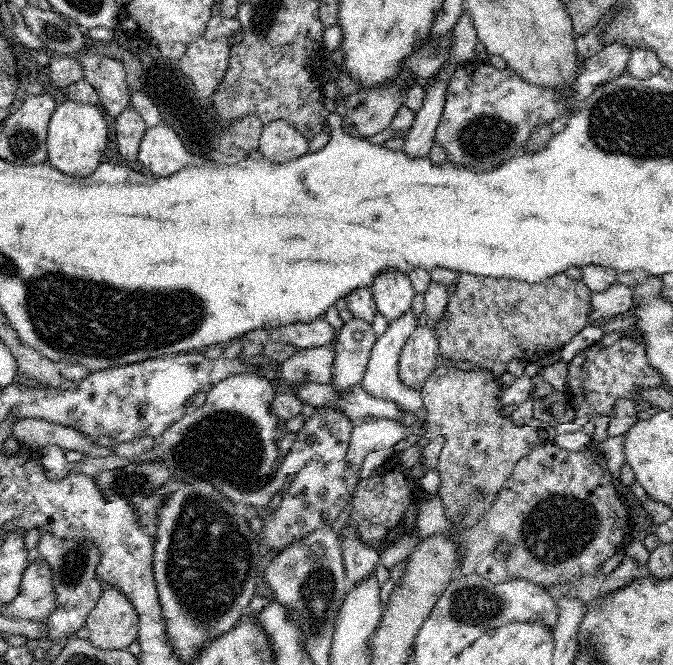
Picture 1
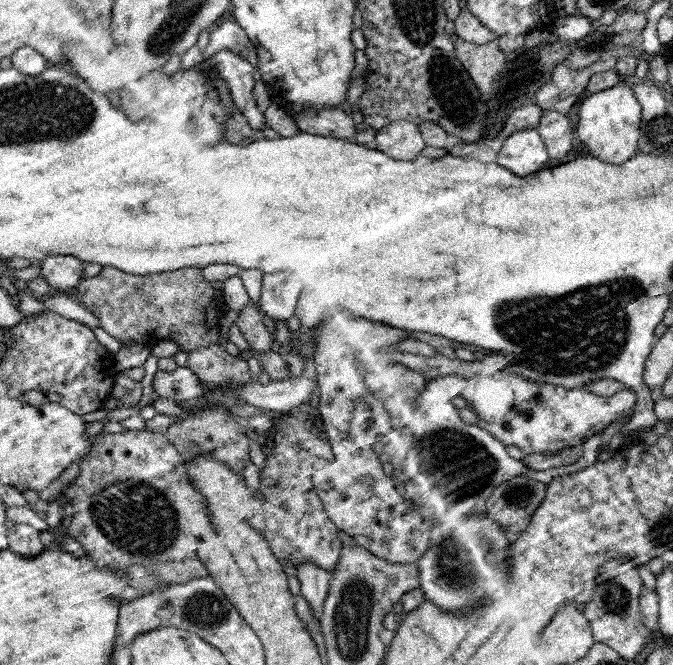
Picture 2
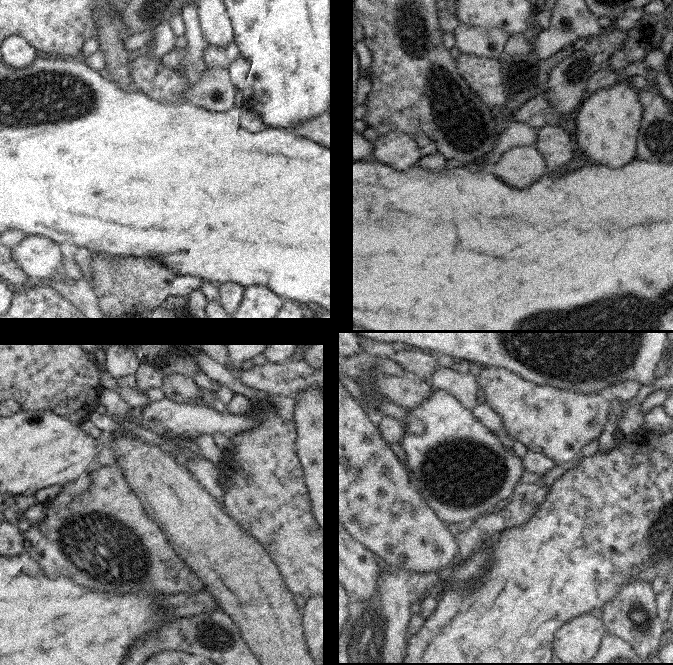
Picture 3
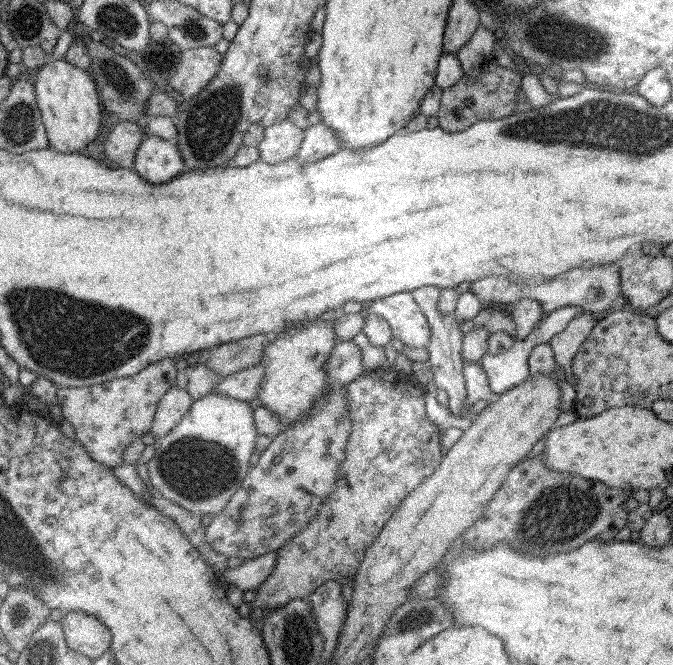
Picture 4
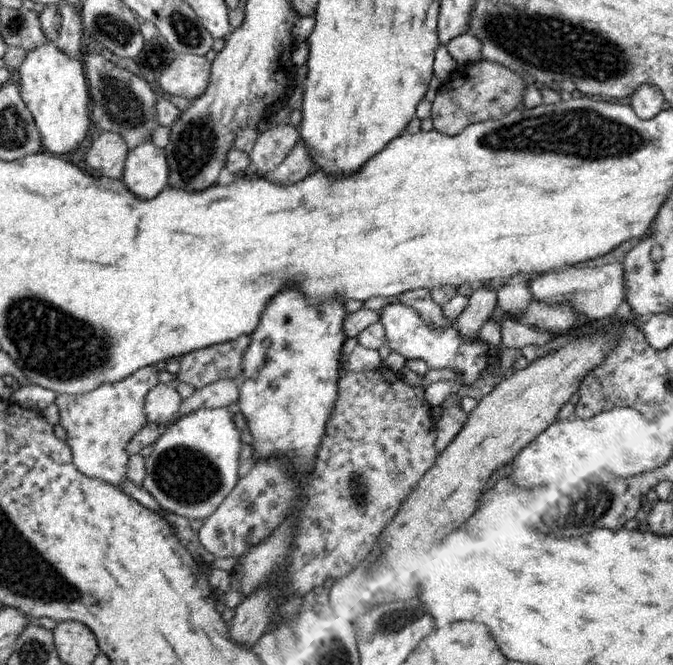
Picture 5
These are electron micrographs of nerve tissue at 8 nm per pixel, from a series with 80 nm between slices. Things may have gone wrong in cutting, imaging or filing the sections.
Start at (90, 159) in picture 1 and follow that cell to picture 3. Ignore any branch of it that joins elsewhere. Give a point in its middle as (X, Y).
(606, 126)

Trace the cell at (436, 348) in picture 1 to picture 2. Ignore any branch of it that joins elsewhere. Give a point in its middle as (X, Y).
(249, 321)

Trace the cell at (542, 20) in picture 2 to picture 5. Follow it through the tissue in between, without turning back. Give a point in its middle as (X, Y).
(213, 11)

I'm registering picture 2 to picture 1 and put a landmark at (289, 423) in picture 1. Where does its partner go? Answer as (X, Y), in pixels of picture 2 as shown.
(383, 410)

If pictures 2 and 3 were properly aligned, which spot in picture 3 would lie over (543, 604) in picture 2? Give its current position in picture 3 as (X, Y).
(548, 603)

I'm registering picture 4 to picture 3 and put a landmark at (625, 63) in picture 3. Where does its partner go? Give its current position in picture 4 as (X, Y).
(57, 54)

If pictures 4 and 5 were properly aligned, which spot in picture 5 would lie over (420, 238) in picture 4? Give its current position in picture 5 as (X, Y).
(413, 243)

